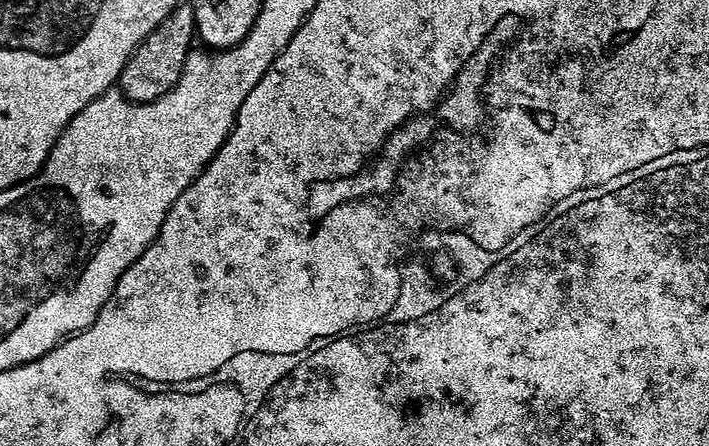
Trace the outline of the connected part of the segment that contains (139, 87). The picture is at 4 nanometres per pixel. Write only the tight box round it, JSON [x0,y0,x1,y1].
[119,3,197,104]

